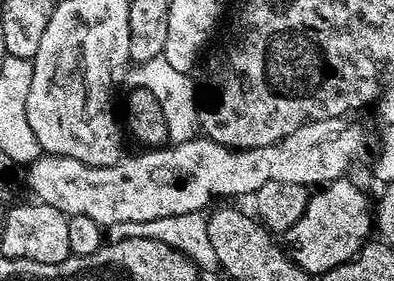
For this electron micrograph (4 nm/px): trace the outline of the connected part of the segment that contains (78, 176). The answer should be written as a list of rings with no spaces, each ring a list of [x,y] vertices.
[[[342,117],[321,119],[313,123],[305,123],[305,127],[297,127],[285,139],[277,139],[277,143],[269,143],[265,147],[252,149],[230,149],[208,137],[196,135],[192,141],[174,143],[170,147],[151,147],[139,151],[136,157],[124,156],[123,160],[109,167],[93,167],[81,163],[81,159],[58,157],[52,153],[39,156],[30,162],[27,169],[27,185],[35,192],[36,202],[57,207],[57,211],[73,216],[88,216],[95,224],[123,225],[129,227],[138,221],[149,219],[165,219],[169,215],[185,215],[206,210],[211,197],[235,197],[238,193],[253,195],[265,183],[297,183],[308,187],[322,187],[332,181],[340,180],[343,173],[358,157],[367,153],[367,137],[359,125],[350,125],[350,120]]]

